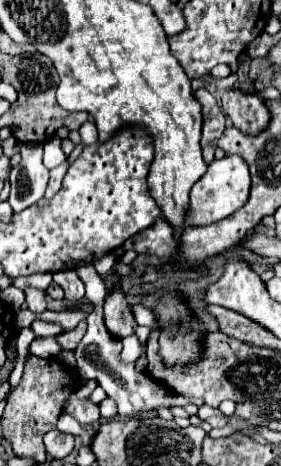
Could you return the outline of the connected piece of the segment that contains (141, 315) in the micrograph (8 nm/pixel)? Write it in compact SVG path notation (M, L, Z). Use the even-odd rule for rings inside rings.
M135 305L133 307L133 315L137 319L139 325L145 325L145 327L155 327L157 321L155 321L155 315L151 309L145 309L143 305Z

